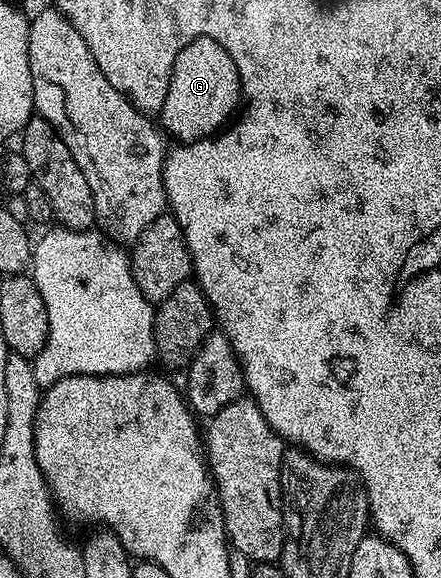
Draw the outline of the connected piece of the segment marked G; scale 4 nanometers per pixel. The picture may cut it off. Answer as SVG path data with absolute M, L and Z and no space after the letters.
M197 37L175 58L159 118L163 120L162 127L173 134L176 141L194 142L212 137L222 129L238 109L240 99L241 77L231 54L211 37Z

